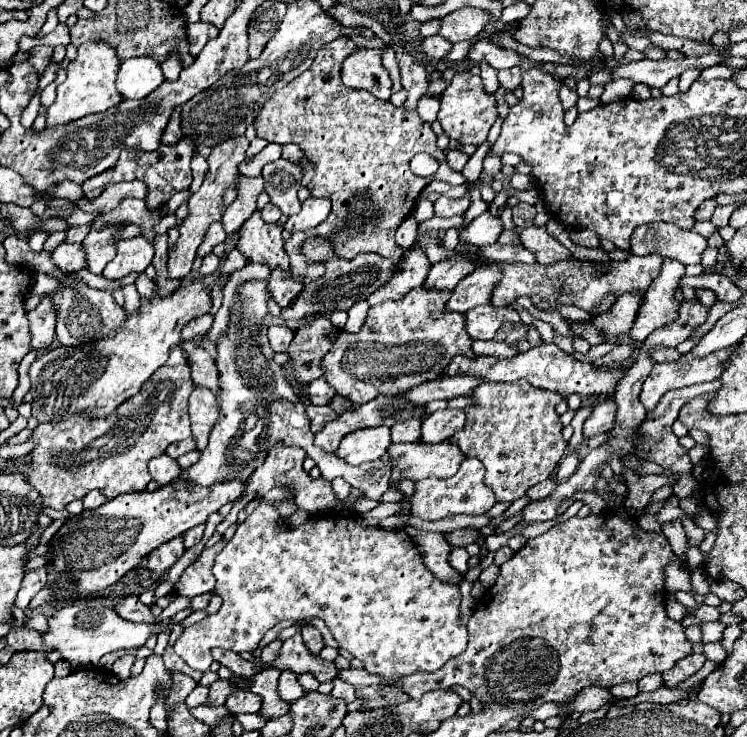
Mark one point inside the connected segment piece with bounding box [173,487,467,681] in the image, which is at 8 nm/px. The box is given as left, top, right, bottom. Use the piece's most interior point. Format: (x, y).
(369, 585)

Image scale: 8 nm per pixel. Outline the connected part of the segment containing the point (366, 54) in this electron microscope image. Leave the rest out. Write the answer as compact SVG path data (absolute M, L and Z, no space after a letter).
M357 49L341 67L343 83L351 89L367 89L377 99L391 97L391 79L381 63L381 49Z

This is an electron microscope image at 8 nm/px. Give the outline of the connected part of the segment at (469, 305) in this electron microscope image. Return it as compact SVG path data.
M497 267L475 269L467 277L463 277L461 283L457 283L457 287L451 291L445 309L465 313L477 305L485 305L491 297L491 289L497 285L499 279L501 273Z

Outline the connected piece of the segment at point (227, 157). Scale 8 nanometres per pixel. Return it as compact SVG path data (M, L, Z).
M241 135L241 137L233 137L233 139L227 139L227 141L219 143L219 145L215 145L213 151L211 151L211 155L207 157L209 177L203 181L203 185L199 187L199 191L189 197L189 201L187 201L187 217L179 225L179 239L177 239L177 243L173 247L167 249L167 255L169 255L167 257L169 279L183 279L191 271L191 265L193 265L193 259L195 259L195 251L201 245L207 227L213 221L219 221L221 215L223 215L221 195L223 195L223 191L227 187L231 187L233 179L239 175L237 165L245 159L247 147L249 147L249 143L247 143L245 135Z

